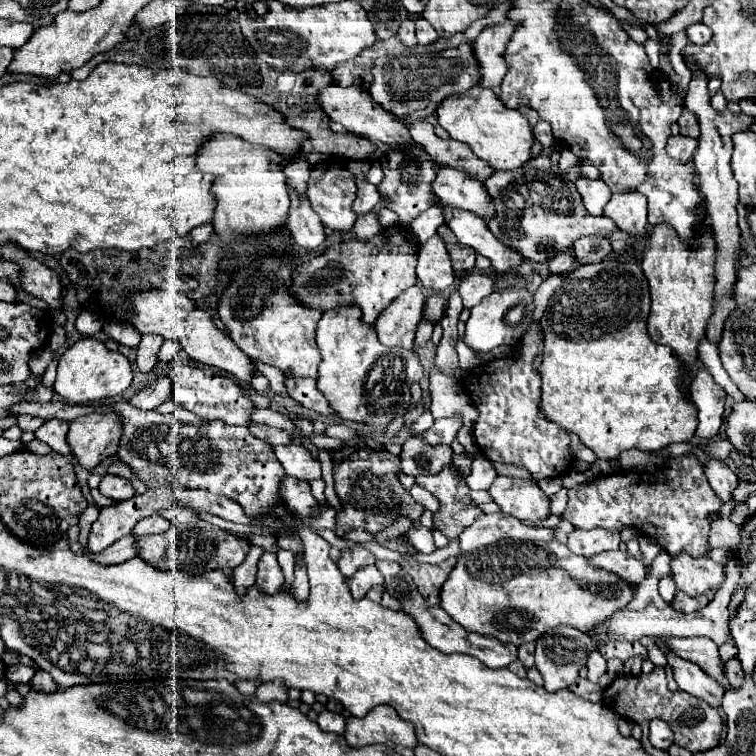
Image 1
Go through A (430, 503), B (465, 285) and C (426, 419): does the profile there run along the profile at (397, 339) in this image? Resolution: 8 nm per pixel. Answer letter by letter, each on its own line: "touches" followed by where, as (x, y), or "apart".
A: apart
B: apart
C: apart

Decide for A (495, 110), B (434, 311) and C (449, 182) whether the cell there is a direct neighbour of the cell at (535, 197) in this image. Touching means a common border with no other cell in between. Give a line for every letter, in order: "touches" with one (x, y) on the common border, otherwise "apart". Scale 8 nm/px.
A: touches (514, 168)
B: apart
C: touches (489, 199)

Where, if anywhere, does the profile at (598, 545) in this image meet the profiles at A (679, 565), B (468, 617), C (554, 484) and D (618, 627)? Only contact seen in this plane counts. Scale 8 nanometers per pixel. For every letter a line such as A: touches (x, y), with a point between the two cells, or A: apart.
A: apart
B: touches (574, 552)
C: apart
D: apart

